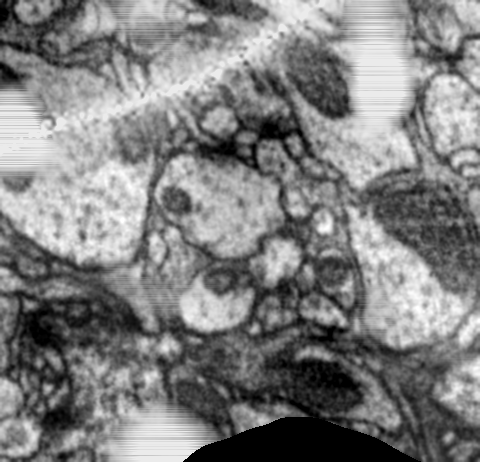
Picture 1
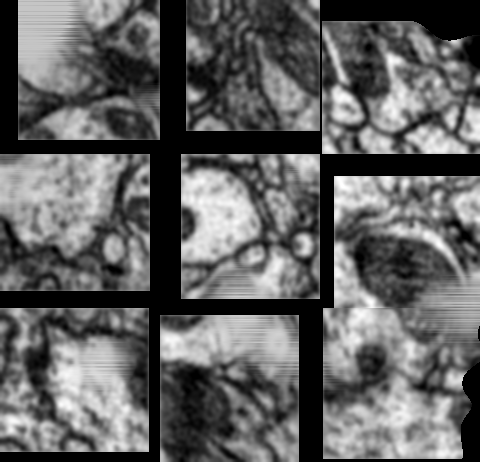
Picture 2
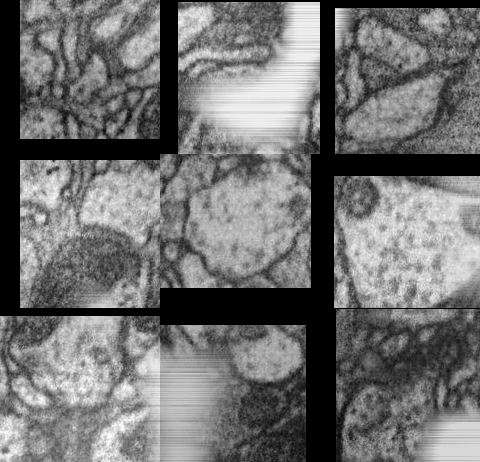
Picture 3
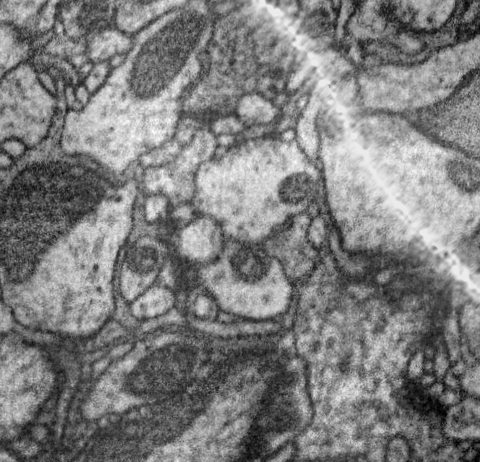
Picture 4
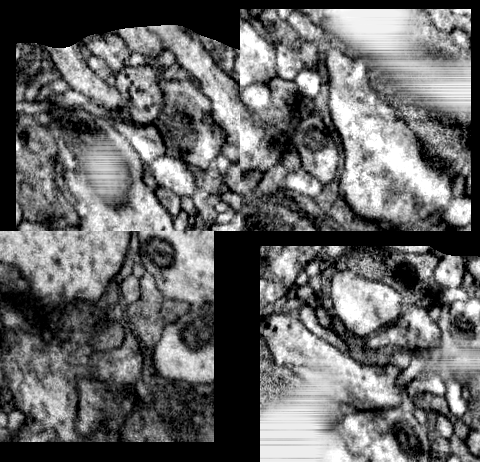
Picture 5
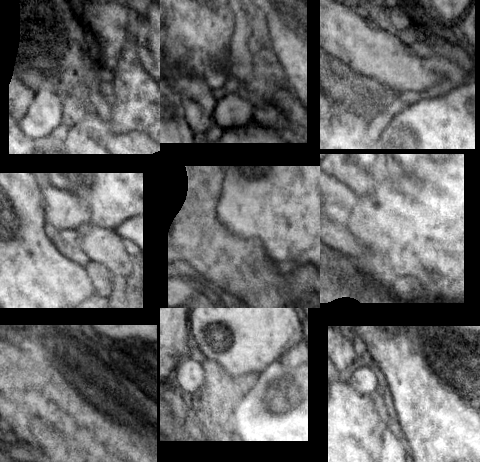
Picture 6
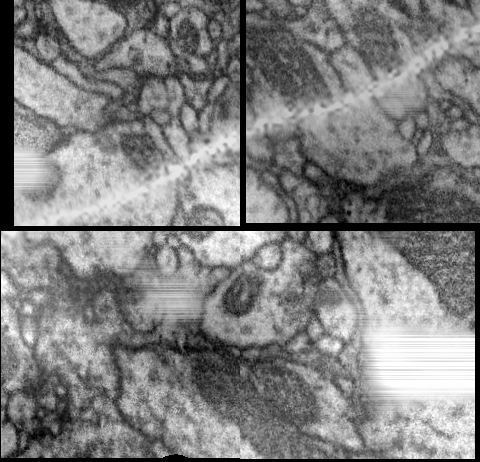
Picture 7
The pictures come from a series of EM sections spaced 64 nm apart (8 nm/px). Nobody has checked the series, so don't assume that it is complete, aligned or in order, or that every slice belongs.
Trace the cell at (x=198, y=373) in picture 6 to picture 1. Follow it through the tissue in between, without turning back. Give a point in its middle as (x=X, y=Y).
(x=156, y=247)

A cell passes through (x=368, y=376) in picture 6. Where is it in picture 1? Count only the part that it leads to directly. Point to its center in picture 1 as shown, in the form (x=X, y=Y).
(x=323, y=222)

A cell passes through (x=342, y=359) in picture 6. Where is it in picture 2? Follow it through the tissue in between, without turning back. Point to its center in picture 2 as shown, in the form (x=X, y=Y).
(x=285, y=213)

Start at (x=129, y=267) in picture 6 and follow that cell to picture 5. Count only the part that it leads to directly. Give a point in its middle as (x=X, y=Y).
(x=172, y=174)

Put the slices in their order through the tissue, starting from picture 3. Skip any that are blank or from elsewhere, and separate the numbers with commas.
3, 1, 4, 5, 7, 2, 6

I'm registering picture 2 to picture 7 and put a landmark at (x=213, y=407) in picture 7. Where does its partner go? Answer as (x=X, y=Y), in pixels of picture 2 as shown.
(x=144, y=406)

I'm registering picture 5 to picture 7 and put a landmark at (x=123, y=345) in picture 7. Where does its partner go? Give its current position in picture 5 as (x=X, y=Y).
(x=81, y=369)

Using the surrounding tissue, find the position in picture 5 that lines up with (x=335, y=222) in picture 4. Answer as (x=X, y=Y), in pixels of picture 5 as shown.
(x=113, y=279)

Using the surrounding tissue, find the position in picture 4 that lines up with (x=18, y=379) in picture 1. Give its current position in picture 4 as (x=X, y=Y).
(x=460, y=362)

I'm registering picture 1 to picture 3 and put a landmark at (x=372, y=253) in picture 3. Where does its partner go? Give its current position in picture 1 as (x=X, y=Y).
(x=122, y=206)

